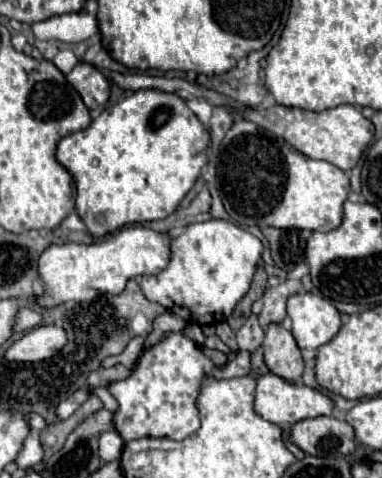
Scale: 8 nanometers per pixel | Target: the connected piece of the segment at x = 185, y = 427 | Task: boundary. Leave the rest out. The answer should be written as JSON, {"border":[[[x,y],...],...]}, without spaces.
{"border":[[[183,331],[165,333],[161,343],[143,349],[127,379],[109,385],[109,391],[119,403],[119,409],[113,413],[113,427],[125,443],[143,437],[167,437],[173,441],[189,437],[199,429],[197,397],[201,393],[203,377],[209,375],[215,379],[251,375],[251,353],[239,351],[235,359],[219,367]]]}

